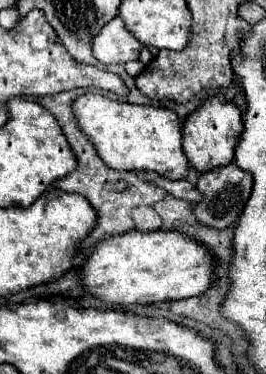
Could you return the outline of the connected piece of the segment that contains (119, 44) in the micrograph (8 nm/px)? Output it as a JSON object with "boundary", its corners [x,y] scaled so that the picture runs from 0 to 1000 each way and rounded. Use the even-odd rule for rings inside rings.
{"boundary":[[[455,43],[425,48],[357,102],[350,144],[387,171],[470,171],[515,160],[538,118],[477,80]]]}

